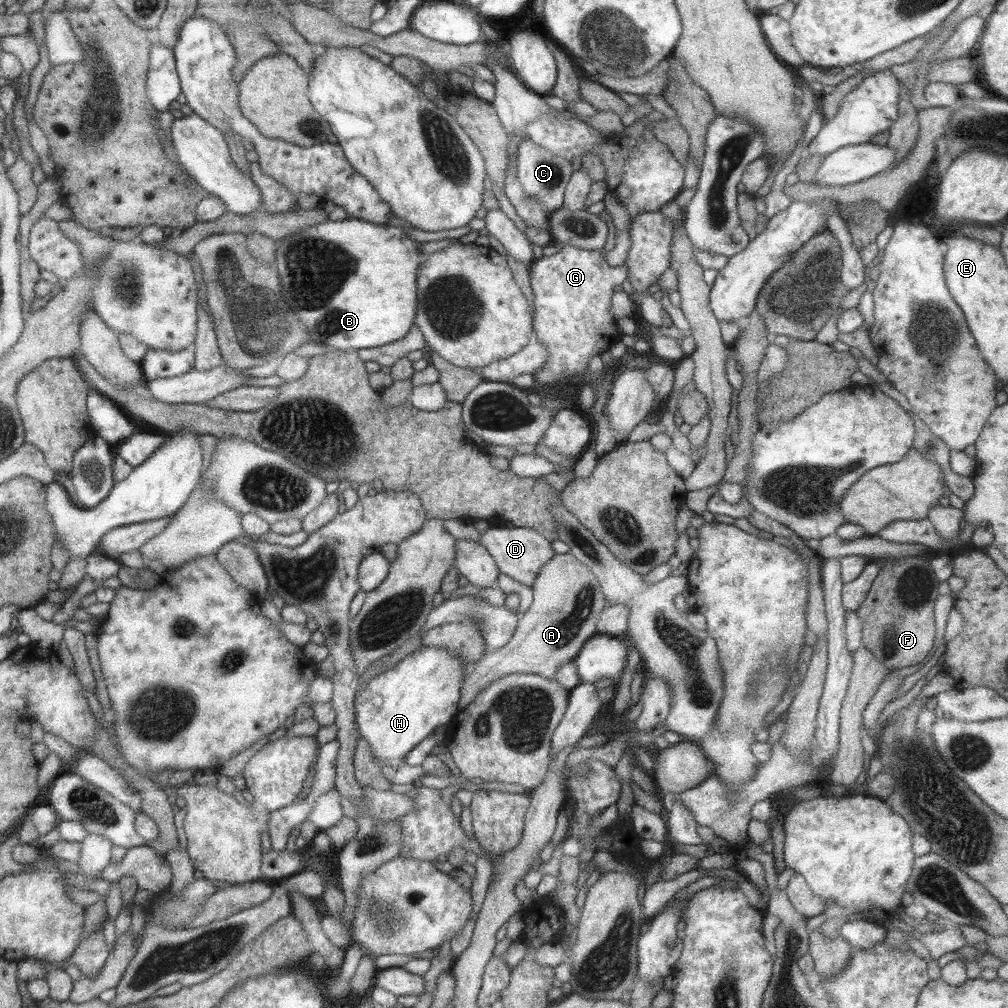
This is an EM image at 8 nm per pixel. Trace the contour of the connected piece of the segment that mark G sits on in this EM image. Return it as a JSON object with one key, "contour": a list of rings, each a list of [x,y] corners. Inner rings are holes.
{"contour":[[[560,244],[562,250],[551,256],[535,260],[530,268],[533,298],[533,327],[535,338],[547,350],[544,364],[533,374],[535,387],[545,390],[558,386],[559,383],[586,382],[589,380],[588,364],[590,358],[612,350],[614,344],[623,340],[619,333],[618,321],[610,313],[614,287],[621,285],[628,278],[626,265],[613,267],[607,263],[600,250],[586,250],[569,244]]]}

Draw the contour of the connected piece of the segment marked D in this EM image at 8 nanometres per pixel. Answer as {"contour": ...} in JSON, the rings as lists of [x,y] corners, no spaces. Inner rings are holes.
{"contour":[[[490,527],[481,534],[480,543],[488,550],[502,574],[510,576],[524,586],[531,587],[541,567],[555,556],[550,540],[547,540],[540,532],[530,528]]]}

